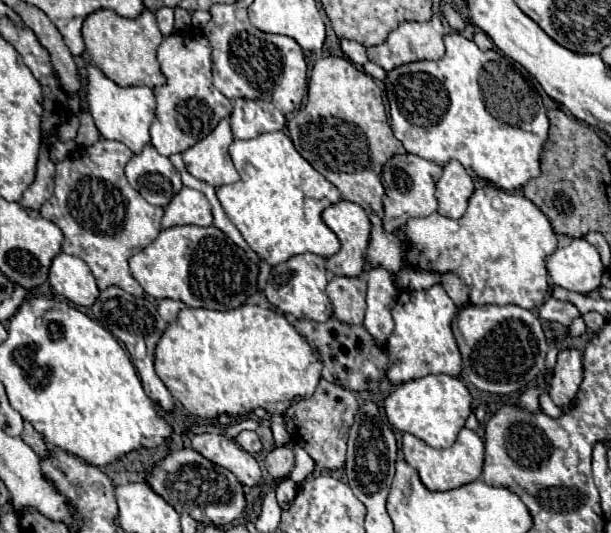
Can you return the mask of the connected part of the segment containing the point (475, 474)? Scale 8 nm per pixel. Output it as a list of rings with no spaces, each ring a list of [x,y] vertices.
[[[462,428],[456,442],[450,448],[430,448],[424,440],[418,440],[416,436],[410,436],[410,432],[404,432],[402,436],[402,452],[410,466],[414,466],[420,474],[420,480],[428,490],[452,490],[462,484],[468,484],[472,480],[478,480],[482,476],[484,466],[484,442],[478,438],[476,432]]]

